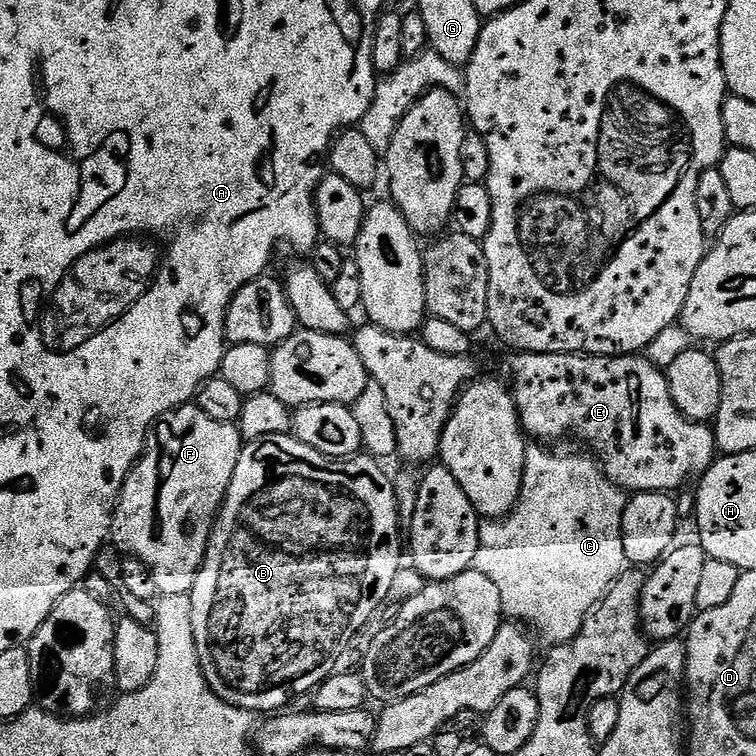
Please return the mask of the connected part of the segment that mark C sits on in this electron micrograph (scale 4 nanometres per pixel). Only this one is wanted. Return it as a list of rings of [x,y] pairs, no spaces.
[[[529,447],[526,454],[526,466],[524,467],[524,485],[520,491],[518,502],[507,516],[481,523],[478,554],[474,554],[472,568],[478,574],[486,574],[486,578],[490,578],[490,582],[494,582],[494,586],[498,586],[498,594],[502,597],[505,617],[527,626],[537,637],[540,635],[548,643],[548,646],[555,646],[557,644],[569,644],[577,636],[582,630],[584,619],[592,613],[600,599],[610,591],[616,579],[626,571],[628,559],[622,550],[622,518],[624,517],[626,496],[618,485],[610,483],[608,475],[600,466],[600,461],[591,455],[588,457],[583,456],[580,452],[551,452],[548,448],[551,447]]]

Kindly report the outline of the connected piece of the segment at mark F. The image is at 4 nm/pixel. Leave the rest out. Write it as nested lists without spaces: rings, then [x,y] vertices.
[[[189,402],[183,408],[176,408],[172,412],[167,412],[152,425],[152,431],[144,445],[144,452],[140,455],[140,460],[132,468],[132,472],[126,478],[126,482],[120,491],[120,501],[116,504],[116,512],[112,516],[112,531],[110,533],[111,543],[116,543],[116,548],[125,557],[140,560],[154,574],[154,586],[160,596],[166,594],[189,594],[194,582],[198,578],[200,568],[204,564],[204,555],[208,549],[208,543],[212,537],[212,528],[216,524],[216,517],[220,515],[220,508],[224,504],[224,499],[230,486],[230,478],[234,478],[234,470],[238,467],[238,458],[242,454],[245,446],[245,439],[240,435],[239,427],[226,422],[214,422],[214,418],[209,418],[207,414],[202,414],[202,410],[196,407],[195,403]]]

